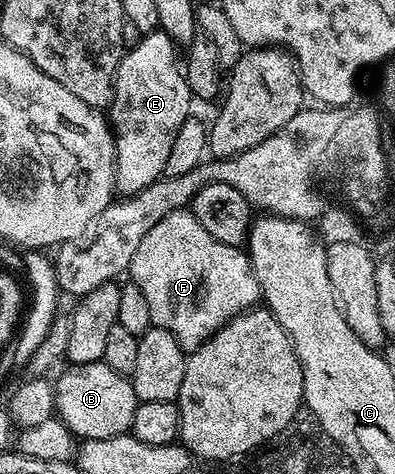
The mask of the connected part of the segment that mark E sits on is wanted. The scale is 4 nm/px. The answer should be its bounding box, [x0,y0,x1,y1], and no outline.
[108,31,192,196]

